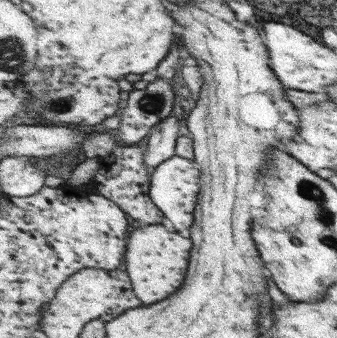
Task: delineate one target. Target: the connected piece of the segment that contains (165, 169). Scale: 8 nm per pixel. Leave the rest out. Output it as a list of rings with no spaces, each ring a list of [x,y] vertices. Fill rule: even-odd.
[[[175,154],[175,157],[158,165],[152,174],[150,196],[152,200],[163,210],[166,218],[171,221],[176,231],[183,233],[194,227],[195,210],[198,207],[199,194],[202,191],[200,181],[202,179],[202,167],[199,162]]]

